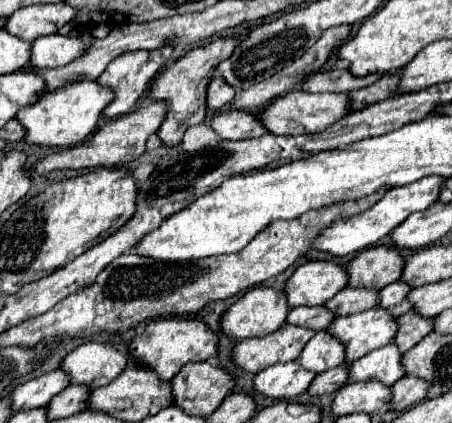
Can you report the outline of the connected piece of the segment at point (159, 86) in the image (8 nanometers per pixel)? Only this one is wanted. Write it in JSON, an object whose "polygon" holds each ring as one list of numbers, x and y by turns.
{"polygon":[[242,29,234,37,220,37,212,43,208,43,208,45,196,47,156,77,150,95,154,99,164,99,164,101,170,103,170,111,168,111,162,127,158,129,158,135,166,145,178,145,188,127,204,123,204,119,206,119,206,85,210,83,210,77,212,77,214,69,222,61,232,57,236,45,240,45,240,41,244,41,244,37,248,37,248,33,250,33,250,29]]}

